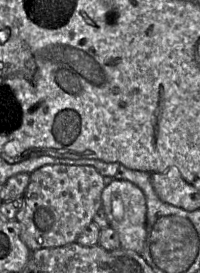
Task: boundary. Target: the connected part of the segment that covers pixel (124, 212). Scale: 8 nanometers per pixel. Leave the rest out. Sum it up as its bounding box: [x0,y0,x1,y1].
[101,179,146,253]

